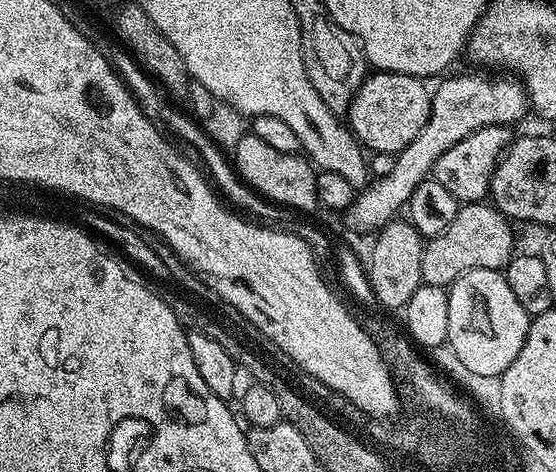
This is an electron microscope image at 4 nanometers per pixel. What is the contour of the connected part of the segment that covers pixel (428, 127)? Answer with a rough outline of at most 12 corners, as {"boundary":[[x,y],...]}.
{"boundary":[[446,76],[396,168],[348,217],[376,232],[431,177],[436,160],[485,126],[528,114],[517,77]]}

